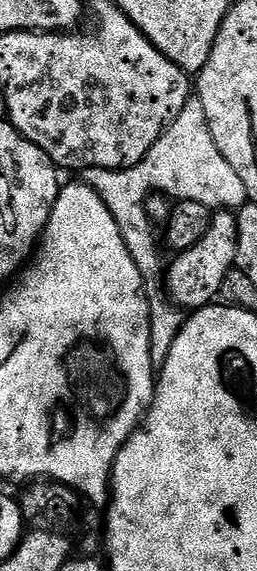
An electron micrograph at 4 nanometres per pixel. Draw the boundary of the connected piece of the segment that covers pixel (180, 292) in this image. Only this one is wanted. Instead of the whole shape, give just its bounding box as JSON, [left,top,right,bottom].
[165,209,239,313]

